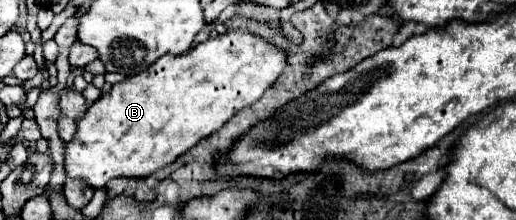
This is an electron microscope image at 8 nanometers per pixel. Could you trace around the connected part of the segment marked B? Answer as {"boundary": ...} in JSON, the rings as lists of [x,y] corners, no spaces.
{"boundary":[[[242,31],[210,37],[184,55],[160,57],[146,71],[112,85],[112,91],[102,95],[84,117],[78,119],[76,135],[66,143],[64,171],[70,179],[82,179],[92,189],[106,189],[108,181],[116,177],[148,177],[170,165],[200,139],[218,131],[238,109],[258,101],[258,97],[274,85],[282,67],[286,67],[286,55],[278,47]]]}

